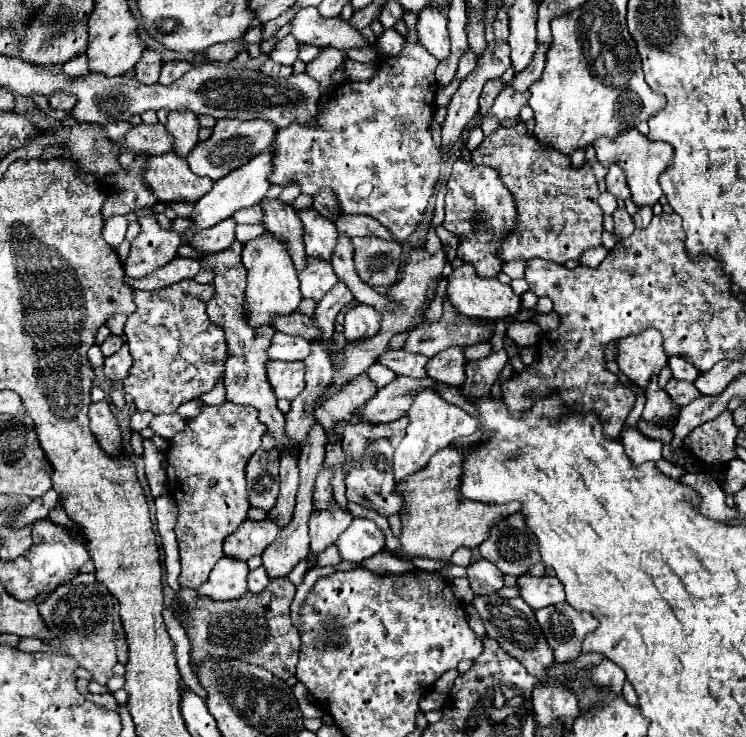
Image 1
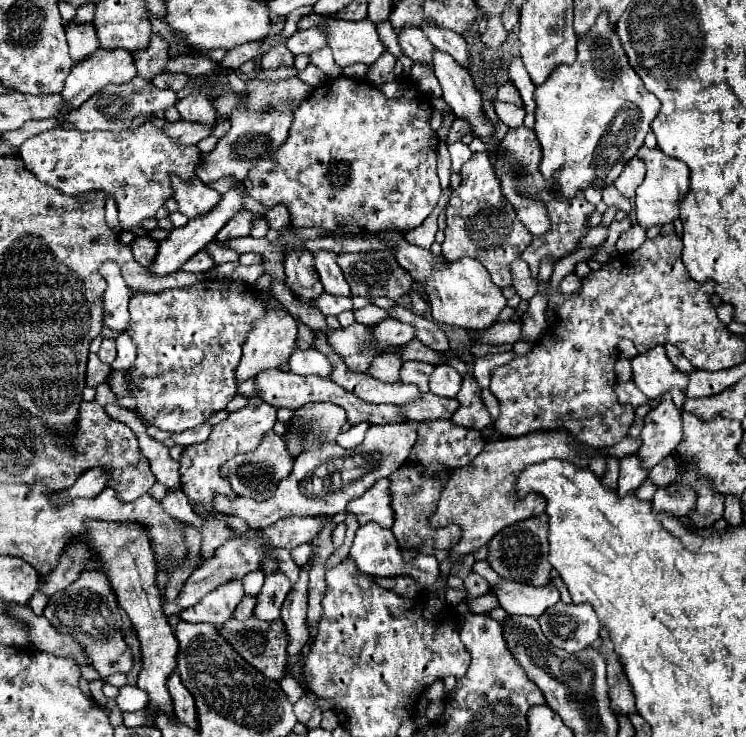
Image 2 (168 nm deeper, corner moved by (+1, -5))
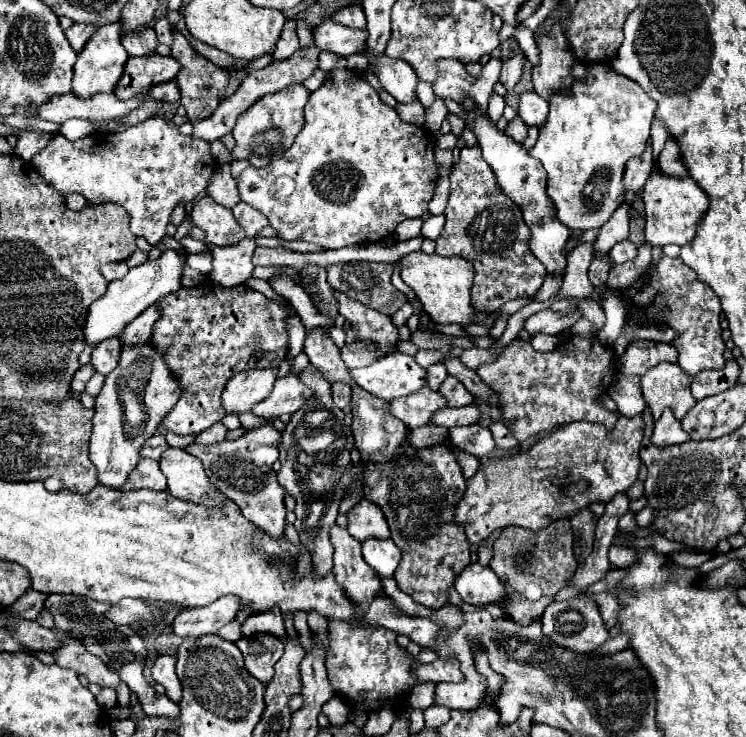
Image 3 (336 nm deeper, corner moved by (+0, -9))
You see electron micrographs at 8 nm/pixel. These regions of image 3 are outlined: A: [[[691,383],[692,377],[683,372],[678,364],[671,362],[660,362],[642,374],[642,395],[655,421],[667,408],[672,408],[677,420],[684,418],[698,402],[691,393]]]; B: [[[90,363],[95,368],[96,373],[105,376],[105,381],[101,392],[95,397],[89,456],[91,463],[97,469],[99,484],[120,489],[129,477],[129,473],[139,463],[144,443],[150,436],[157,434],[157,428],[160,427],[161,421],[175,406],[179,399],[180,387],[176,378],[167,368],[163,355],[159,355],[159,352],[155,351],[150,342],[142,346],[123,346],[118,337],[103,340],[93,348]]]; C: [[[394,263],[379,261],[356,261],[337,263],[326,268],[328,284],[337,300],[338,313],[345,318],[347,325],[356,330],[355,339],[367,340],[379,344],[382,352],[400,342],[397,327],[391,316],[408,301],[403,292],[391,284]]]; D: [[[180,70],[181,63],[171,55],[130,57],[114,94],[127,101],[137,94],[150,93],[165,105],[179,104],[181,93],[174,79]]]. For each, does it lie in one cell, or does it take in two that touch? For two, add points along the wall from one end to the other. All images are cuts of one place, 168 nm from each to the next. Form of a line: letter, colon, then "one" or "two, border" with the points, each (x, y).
A: one
B: two, border (122, 345), (120, 347), (118, 366), (105, 376)
C: two, border (332, 288), (335, 287), (352, 299), (357, 299), (368, 307), (390, 317)
D: two, border (173, 80), (156, 83), (148, 92)

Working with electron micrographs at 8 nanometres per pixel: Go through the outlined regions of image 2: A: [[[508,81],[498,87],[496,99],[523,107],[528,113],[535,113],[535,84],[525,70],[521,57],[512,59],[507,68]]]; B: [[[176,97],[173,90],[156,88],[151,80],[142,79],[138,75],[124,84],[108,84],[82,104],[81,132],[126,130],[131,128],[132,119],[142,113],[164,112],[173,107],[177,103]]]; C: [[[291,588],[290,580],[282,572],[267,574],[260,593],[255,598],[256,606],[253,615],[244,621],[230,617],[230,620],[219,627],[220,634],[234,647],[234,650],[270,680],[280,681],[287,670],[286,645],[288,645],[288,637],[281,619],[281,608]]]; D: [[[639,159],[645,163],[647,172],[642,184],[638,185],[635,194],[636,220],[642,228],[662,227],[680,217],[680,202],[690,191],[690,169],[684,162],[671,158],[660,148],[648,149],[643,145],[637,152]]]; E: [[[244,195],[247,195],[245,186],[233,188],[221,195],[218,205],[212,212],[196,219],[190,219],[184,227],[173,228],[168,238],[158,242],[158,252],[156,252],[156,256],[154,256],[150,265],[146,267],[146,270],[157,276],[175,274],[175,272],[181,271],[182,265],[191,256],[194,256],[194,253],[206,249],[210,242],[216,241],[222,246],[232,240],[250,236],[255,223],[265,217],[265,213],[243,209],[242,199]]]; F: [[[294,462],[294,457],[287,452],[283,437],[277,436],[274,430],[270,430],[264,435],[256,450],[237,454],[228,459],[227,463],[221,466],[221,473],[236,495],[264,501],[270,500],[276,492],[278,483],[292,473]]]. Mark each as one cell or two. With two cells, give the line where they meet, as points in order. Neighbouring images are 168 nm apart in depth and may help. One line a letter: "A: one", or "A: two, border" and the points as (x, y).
A: two, border (508, 81), (517, 89), (523, 106)
B: one
C: two, border (253, 615), (264, 621), (280, 619)
D: one
E: two, border (243, 209), (237, 211), (225, 223), (214, 236), (215, 240)
F: one

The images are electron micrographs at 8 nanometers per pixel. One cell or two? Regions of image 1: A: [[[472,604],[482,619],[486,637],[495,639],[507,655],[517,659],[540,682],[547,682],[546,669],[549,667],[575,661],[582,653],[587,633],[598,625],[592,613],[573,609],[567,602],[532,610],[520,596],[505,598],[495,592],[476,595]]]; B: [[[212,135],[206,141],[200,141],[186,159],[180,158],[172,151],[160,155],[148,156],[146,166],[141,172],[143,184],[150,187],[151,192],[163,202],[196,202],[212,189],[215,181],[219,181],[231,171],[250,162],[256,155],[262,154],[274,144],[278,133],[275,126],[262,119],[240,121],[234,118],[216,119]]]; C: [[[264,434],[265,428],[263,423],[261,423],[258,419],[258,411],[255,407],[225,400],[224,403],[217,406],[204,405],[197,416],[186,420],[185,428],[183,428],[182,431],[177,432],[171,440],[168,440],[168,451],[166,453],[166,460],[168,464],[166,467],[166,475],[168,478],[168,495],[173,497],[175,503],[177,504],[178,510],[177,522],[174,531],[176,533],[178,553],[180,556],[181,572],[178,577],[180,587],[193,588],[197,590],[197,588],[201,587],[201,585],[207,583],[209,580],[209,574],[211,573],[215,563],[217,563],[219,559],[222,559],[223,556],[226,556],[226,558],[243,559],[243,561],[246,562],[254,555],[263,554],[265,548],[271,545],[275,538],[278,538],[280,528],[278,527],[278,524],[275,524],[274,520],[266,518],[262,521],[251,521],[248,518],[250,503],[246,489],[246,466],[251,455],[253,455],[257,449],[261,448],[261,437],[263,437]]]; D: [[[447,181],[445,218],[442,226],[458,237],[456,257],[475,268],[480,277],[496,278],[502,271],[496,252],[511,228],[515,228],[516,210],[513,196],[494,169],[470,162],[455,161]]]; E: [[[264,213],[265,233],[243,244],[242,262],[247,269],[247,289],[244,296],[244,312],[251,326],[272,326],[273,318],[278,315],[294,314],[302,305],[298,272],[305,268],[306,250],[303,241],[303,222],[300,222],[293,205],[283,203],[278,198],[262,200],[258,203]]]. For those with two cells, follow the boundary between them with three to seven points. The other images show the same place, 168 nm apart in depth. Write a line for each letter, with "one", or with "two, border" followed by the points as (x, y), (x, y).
A: two, border (535, 610), (535, 618), (546, 643), (552, 650), (553, 661), (556, 664)
B: two, border (185, 159), (188, 166), (194, 172), (201, 176), (207, 176), (213, 182)
C: two, border (247, 517), (224, 539), (222, 547), (224, 555)
D: one
E: two, border (266, 231), (281, 238), (286, 243), (287, 252), (297, 272)

